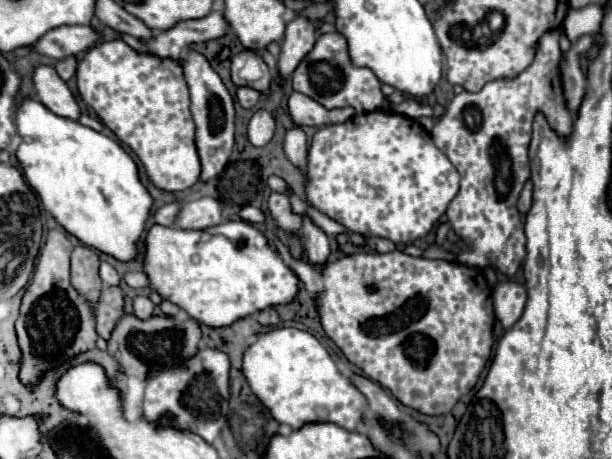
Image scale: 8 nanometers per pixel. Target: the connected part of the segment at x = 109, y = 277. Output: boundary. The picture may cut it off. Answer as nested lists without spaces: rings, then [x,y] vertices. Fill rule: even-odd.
[[[100,263],[100,277],[102,277],[102,281],[106,283],[106,285],[118,285],[118,281],[120,281],[120,275],[114,271],[114,267],[110,267],[108,263]]]

